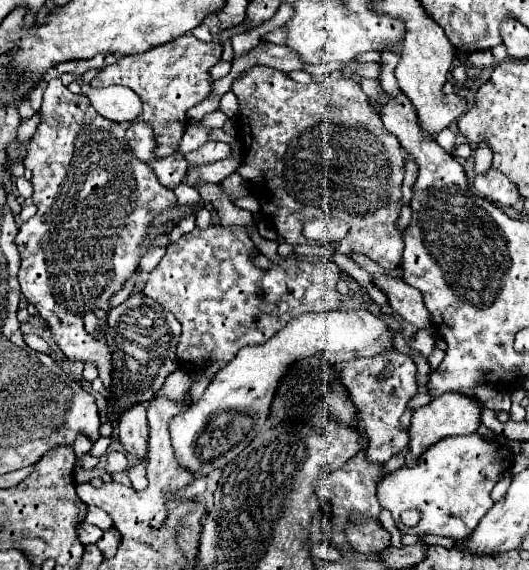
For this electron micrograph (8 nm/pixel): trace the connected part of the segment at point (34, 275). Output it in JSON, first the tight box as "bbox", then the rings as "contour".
{"bbox":[17,79,177,389],"contour":[[[59,79],[47,83],[43,105],[39,109],[41,123],[29,143],[29,153],[25,157],[25,167],[33,171],[33,205],[37,213],[25,221],[17,233],[17,247],[21,253],[19,283],[25,299],[37,309],[37,313],[47,321],[55,343],[67,359],[93,363],[99,369],[99,379],[105,389],[111,387],[111,351],[109,345],[95,339],[83,327],[83,315],[95,309],[109,309],[111,297],[121,291],[125,281],[135,273],[139,259],[155,247],[165,247],[169,243],[169,233],[161,233],[155,241],[147,241],[153,219],[173,209],[177,199],[175,193],[163,187],[155,173],[141,161],[135,161],[131,153],[125,153],[125,129],[129,123],[115,123],[99,115],[89,99],[79,93],[73,95]]]}

